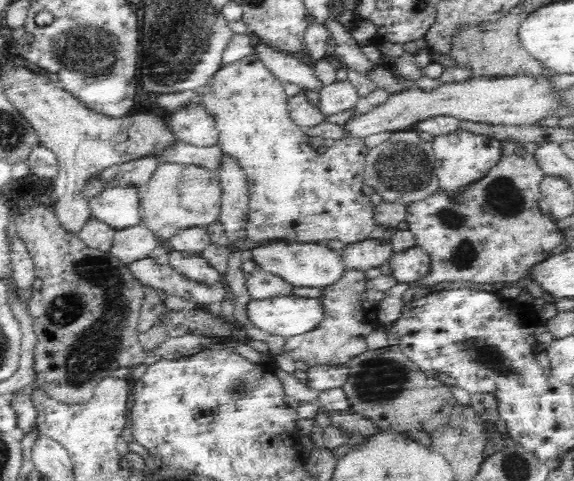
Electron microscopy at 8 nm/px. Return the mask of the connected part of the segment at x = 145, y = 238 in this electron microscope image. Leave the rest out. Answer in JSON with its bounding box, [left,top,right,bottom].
[110,223,160,266]

